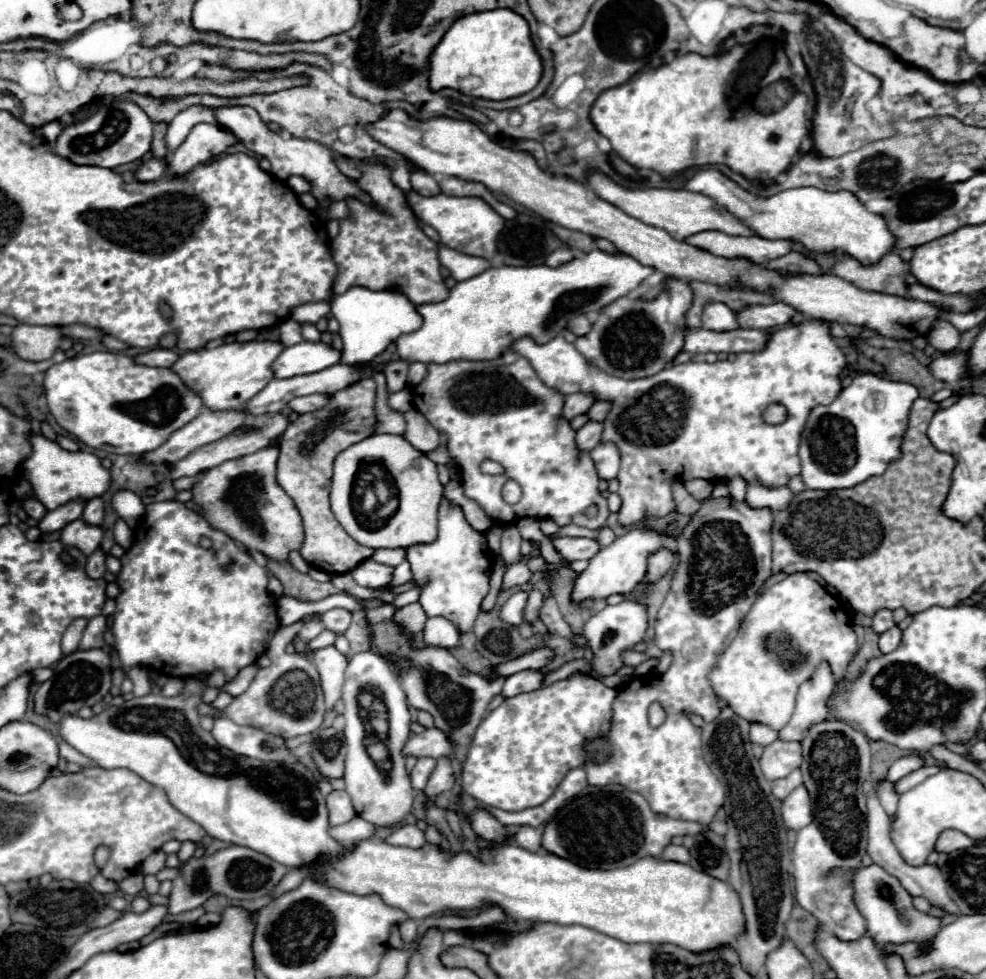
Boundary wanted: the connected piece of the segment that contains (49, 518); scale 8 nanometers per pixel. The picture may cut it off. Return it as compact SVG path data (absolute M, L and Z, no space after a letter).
M82 500L68 502L68 504L64 504L64 506L48 512L48 514L38 522L38 530L40 530L42 534L58 532L58 530L62 530L66 524L78 520L82 510L84 510L84 502L82 502Z

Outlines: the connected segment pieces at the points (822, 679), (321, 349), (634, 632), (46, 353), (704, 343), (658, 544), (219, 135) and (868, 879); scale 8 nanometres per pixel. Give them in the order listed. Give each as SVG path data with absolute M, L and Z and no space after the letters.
M820 664L814 678L804 682L798 690L796 710L792 720L778 732L784 742L802 742L812 726L828 720L828 698L836 688L834 676L826 664Z
M300 342L284 348L284 352L272 362L274 378L294 378L302 374L314 374L340 362L340 352L324 342Z
M624 600L616 606L606 606L604 610L596 612L582 628L582 638L586 640L586 644L592 650L592 672L580 670L580 674L584 676L592 676L596 680L602 680L606 676L616 674L620 668L624 668L624 654L634 650L634 646L638 642L642 642L644 634L646 634L646 626L648 626L648 618L646 618L646 608L642 604L638 604L636 600Z
M18 324L12 332L12 348L14 352L28 362L42 362L52 358L58 350L58 342L62 332L58 326L28 326Z
M686 328L684 348L688 354L706 352L752 352L764 348L768 334L762 330L738 328L736 332L712 332L706 328Z
M632 526L624 532L622 538L616 538L610 546L600 550L588 564L584 572L580 572L574 578L574 588L570 594L572 604L580 604L584 600L602 600L612 594L628 594L644 576L646 572L646 558L648 554L656 552L658 548L670 548L676 552L676 540L666 538L656 530L650 530L646 526Z
M196 124L188 138L168 156L168 174L186 176L196 166L208 164L236 142L236 136L216 124Z
M872 864L868 868L860 868L856 870L854 878L854 890L856 890L856 906L860 908L862 916L866 918L866 926L868 926L868 934L876 940L878 946L884 946L886 942L920 942L920 944L928 944L932 940L932 936L940 930L940 920L928 914L918 912L912 906L912 896L908 896L908 892L902 888L902 884L888 872L884 872L884 868Z

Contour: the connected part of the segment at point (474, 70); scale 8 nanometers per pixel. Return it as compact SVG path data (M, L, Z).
M508 8L478 12L456 20L428 56L428 86L432 92L444 88L484 100L506 100L530 92L542 76L528 22Z

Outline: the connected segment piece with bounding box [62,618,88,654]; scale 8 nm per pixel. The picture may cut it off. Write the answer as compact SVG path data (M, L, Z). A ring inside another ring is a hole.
M76 618L76 620L68 626L68 630L66 630L64 638L62 638L62 650L64 650L64 654L72 654L72 652L78 650L78 642L80 642L80 638L82 638L82 632L84 632L86 624L88 624L86 618Z

